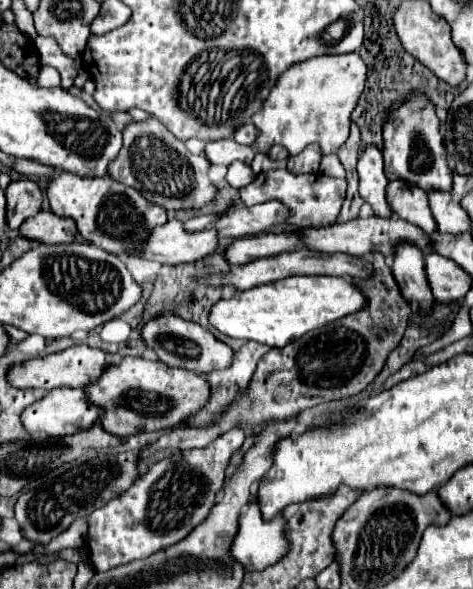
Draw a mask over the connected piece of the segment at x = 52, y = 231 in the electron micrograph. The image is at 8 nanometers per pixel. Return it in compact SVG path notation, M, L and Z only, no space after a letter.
M41 210L25 224L21 224L19 234L29 240L39 240L45 244L69 244L75 240L75 222L67 216L57 216L51 210Z

